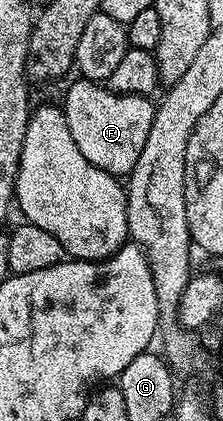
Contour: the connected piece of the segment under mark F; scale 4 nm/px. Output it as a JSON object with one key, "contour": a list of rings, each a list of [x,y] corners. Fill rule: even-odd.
{"contour":[[[76,79],[62,101],[64,117],[70,126],[78,150],[86,162],[98,166],[117,178],[131,172],[142,146],[146,146],[146,134],[150,134],[150,122],[156,109],[146,96],[122,96],[103,83],[94,80]]]}

